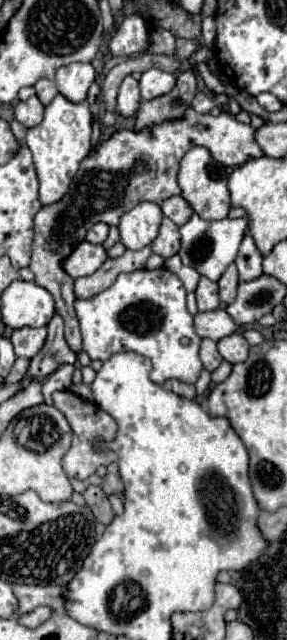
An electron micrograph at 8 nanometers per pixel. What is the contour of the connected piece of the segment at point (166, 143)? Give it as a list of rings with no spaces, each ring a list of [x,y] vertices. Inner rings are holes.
[[[187,107],[181,119],[167,119],[163,123],[157,123],[153,127],[145,127],[141,131],[133,129],[119,129],[115,131],[109,139],[101,141],[83,161],[77,171],[77,175],[71,181],[71,189],[63,195],[61,201],[41,207],[41,211],[35,215],[35,237],[33,237],[33,251],[31,251],[31,263],[29,269],[35,273],[35,283],[45,287],[53,299],[55,299],[55,311],[61,313],[65,319],[65,341],[67,345],[79,353],[81,351],[81,335],[79,335],[79,323],[77,315],[73,309],[75,295],[73,295],[73,279],[63,271],[61,261],[85,239],[85,233],[99,221],[109,221],[109,227],[115,227],[119,223],[119,217],[133,209],[141,201],[151,201],[151,203],[161,203],[167,197],[179,195],[181,189],[177,187],[177,171],[179,171],[179,161],[191,147],[205,147],[209,149],[211,155],[223,155],[223,165],[225,167],[237,167],[245,163],[251,157],[261,157],[261,149],[253,139],[253,127],[247,123],[235,121],[229,113],[219,113],[217,117],[211,113],[197,113],[193,107]]]

